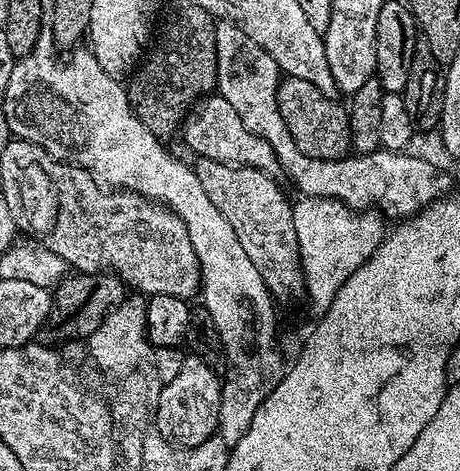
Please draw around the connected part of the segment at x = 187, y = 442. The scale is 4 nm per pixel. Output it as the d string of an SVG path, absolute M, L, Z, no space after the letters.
M196 356L185 357L182 372L174 380L160 387L160 399L156 409L158 432L173 446L200 448L208 437L215 435L220 428L220 388L222 378L215 374L207 361Z

